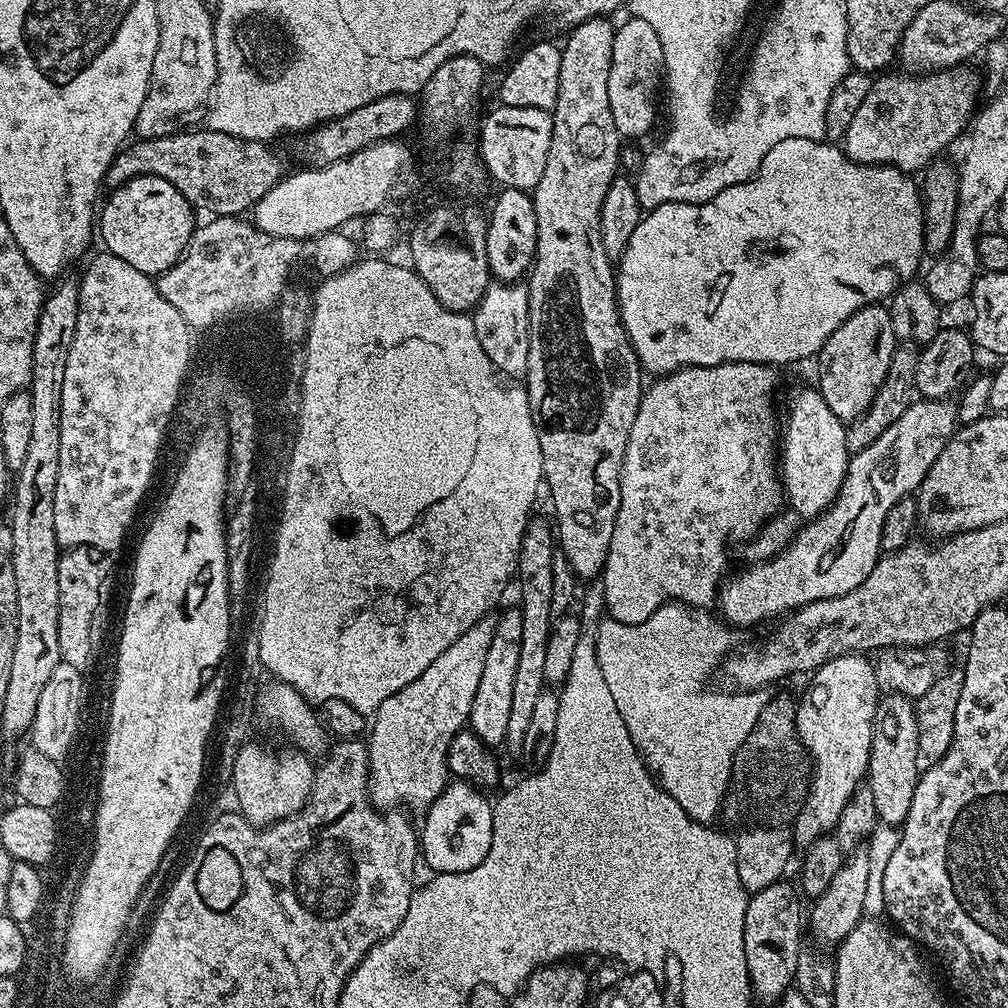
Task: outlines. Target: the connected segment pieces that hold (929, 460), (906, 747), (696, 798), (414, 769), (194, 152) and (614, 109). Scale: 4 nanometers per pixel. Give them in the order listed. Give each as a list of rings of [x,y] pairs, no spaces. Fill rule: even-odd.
[[[917,399],[908,405],[906,414],[902,414],[902,418],[898,418],[898,422],[890,426],[890,430],[882,433],[878,442],[873,442],[866,446],[866,450],[855,453],[849,459],[846,478],[836,495],[836,501],[830,507],[824,509],[819,516],[809,519],[792,537],[783,552],[771,560],[745,567],[746,570],[741,576],[729,575],[723,581],[718,594],[718,609],[720,608],[721,612],[719,615],[729,625],[756,624],[759,620],[768,620],[776,615],[779,617],[815,600],[829,600],[841,596],[861,584],[866,574],[874,570],[876,561],[882,555],[879,538],[882,537],[882,524],[886,514],[893,509],[896,502],[904,497],[911,497],[919,489],[930,466],[934,466],[934,458],[942,454],[942,446],[946,446],[946,442],[958,427],[953,405],[948,403],[947,399]]]
[[[881,695],[874,710],[872,745],[868,759],[866,786],[874,794],[874,810],[879,823],[903,825],[910,814],[910,802],[914,802],[916,781],[922,769],[918,766],[918,722],[913,701],[906,696]]]
[[[669,602],[663,604],[654,614],[650,614],[650,618],[646,618],[637,624],[623,624],[611,618],[601,619],[596,626],[596,657],[598,658],[598,670],[602,670],[602,678],[606,680],[606,686],[610,688],[610,694],[614,698],[614,703],[618,706],[618,714],[622,714],[622,722],[626,722],[626,730],[632,735],[634,746],[640,751],[641,756],[643,756],[644,764],[649,772],[651,772],[652,779],[659,784],[663,792],[670,794],[670,798],[674,798],[674,802],[678,802],[678,806],[682,806],[682,810],[686,810],[686,814],[690,814],[690,818],[694,818],[694,822],[712,826],[717,823],[715,821],[716,815],[722,812],[722,809],[725,807],[726,799],[724,800],[724,795],[727,792],[729,795],[730,792],[734,758],[738,754],[740,747],[746,742],[746,738],[754,730],[759,716],[770,701],[770,696],[764,690],[757,690],[755,692],[738,692],[735,690],[707,692],[704,689],[704,683],[711,676],[713,679],[714,673],[719,669],[724,655],[727,655],[731,651],[729,644],[726,643],[727,630],[729,631],[729,629],[719,619],[716,619],[717,621],[711,620],[708,615],[707,611],[685,606],[679,602]]]
[[[491,615],[483,616],[466,634],[458,638],[450,646],[450,650],[442,650],[430,667],[422,670],[410,686],[402,686],[398,694],[390,694],[382,706],[371,717],[370,731],[366,736],[368,745],[368,797],[377,809],[384,810],[389,806],[404,806],[427,809],[442,794],[442,790],[450,783],[448,770],[448,750],[452,736],[458,734],[469,723],[468,715],[474,702],[474,694],[478,694],[478,681],[482,679],[482,670],[486,666],[486,654],[490,654],[490,646],[494,642],[496,620]]]
[[[181,130],[170,136],[155,136],[152,140],[140,138],[135,141],[137,144],[129,143],[127,146],[121,147],[115,158],[112,159],[112,165],[108,167],[108,172],[104,176],[104,184],[109,189],[113,189],[121,188],[123,184],[139,176],[166,178],[166,182],[170,182],[170,186],[174,186],[192,203],[193,209],[205,208],[206,211],[212,212],[208,214],[213,217],[239,217],[255,208],[257,202],[286,175],[283,158],[278,153],[271,152],[268,149],[271,147],[265,141],[247,140],[211,130],[192,131]]]
[[[628,18],[624,25],[616,28],[614,54],[610,62],[610,82],[608,83],[610,114],[614,114],[614,126],[620,132],[621,137],[644,136],[651,130],[652,123],[656,120],[656,91],[659,88],[661,91],[663,76],[662,42],[658,42],[658,34],[654,34],[654,29],[645,20]]]

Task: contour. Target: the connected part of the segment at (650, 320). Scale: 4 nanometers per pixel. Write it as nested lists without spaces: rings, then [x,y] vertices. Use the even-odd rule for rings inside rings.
[[[786,138],[778,146],[770,149],[770,154],[762,158],[755,176],[746,182],[722,190],[701,204],[686,202],[666,202],[641,215],[626,250],[621,254],[616,273],[616,305],[620,308],[620,321],[634,346],[645,373],[653,372],[653,377],[667,376],[680,368],[701,368],[734,362],[751,364],[796,364],[807,356],[815,357],[824,347],[826,338],[850,318],[859,308],[867,304],[884,302],[901,284],[911,281],[916,271],[919,273],[920,256],[924,251],[924,206],[920,199],[918,184],[909,173],[893,168],[890,164],[858,164],[848,159],[843,147],[832,142],[817,142],[806,138]]]

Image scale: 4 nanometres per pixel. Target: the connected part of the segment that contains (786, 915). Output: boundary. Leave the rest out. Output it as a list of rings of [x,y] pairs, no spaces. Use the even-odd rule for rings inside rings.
[[[795,883],[771,884],[751,893],[744,919],[744,949],[746,970],[750,974],[752,994],[757,1001],[779,1001],[785,992],[793,987],[797,969],[798,954],[802,945],[802,912],[800,916],[801,893]]]

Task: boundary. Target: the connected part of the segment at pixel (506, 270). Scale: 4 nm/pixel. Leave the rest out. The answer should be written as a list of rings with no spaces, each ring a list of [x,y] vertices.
[[[517,188],[499,189],[492,209],[487,209],[486,258],[488,271],[497,281],[520,282],[525,279],[536,258],[538,224],[534,218],[534,202],[528,192]]]

